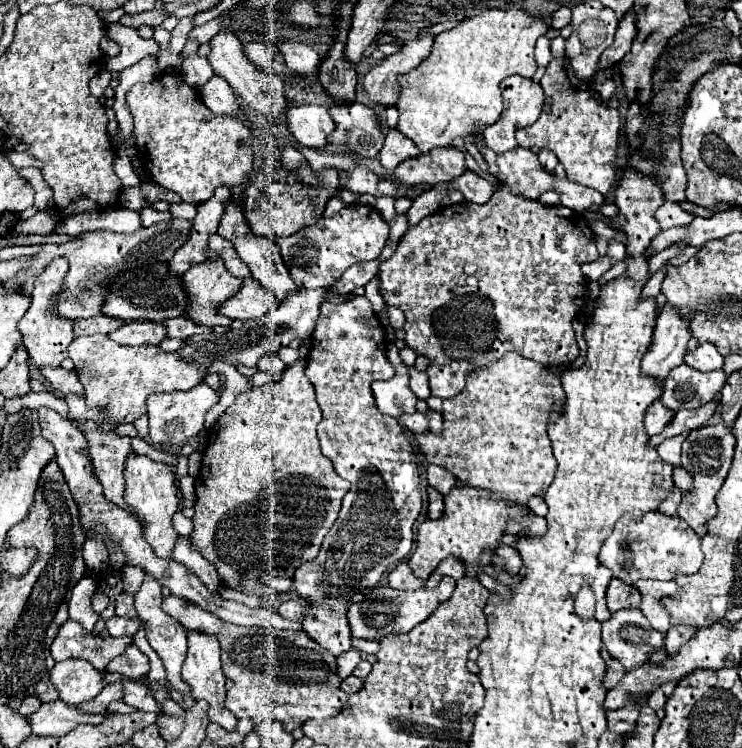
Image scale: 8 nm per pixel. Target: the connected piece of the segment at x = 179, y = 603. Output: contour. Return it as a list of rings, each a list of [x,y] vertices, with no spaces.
[[[168,596],[162,600],[162,610],[176,618],[186,630],[202,630],[208,634],[218,634],[222,648],[222,672],[226,678],[234,682],[234,686],[226,694],[226,708],[236,714],[236,718],[250,718],[254,726],[262,720],[278,720],[282,722],[286,732],[292,732],[304,726],[310,718],[334,718],[342,708],[348,706],[348,692],[342,690],[342,678],[336,670],[336,656],[324,650],[318,642],[314,642],[304,630],[268,630],[268,628],[242,628],[236,624],[222,622],[212,612],[202,610],[200,606],[186,604],[178,596]]]

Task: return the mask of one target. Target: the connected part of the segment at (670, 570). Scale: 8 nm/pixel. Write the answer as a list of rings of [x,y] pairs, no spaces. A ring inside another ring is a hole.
[[[658,510],[644,514],[638,522],[622,518],[600,550],[600,562],[612,570],[614,578],[632,584],[640,578],[674,580],[676,576],[694,574],[700,570],[702,560],[700,536],[688,526],[688,522],[678,516],[664,516]]]

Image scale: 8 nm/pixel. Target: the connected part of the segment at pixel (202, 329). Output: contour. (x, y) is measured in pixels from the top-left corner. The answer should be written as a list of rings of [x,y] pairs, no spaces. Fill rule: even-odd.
[[[180,316],[180,318],[170,318],[164,322],[166,328],[166,338],[190,338],[194,334],[206,334],[210,328],[206,326],[198,326],[194,322],[190,322],[188,318]]]

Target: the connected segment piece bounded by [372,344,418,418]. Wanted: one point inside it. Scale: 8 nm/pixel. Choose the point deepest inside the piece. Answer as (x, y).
(393, 397)

